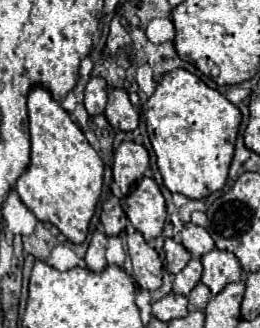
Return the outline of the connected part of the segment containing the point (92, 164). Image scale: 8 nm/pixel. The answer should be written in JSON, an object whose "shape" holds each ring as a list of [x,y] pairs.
{"shape":[[[34,88],[30,92],[28,116],[32,160],[28,170],[18,178],[16,192],[40,222],[56,226],[70,242],[82,244],[100,200],[104,164],[84,138],[82,130],[72,122],[70,114],[64,112],[56,100],[52,100],[48,90]]]}

